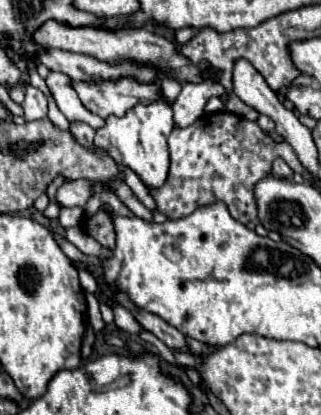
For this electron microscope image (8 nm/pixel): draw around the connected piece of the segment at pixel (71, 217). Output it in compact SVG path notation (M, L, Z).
M80 207L62 208L58 220L64 228L80 226L84 218L84 210Z

